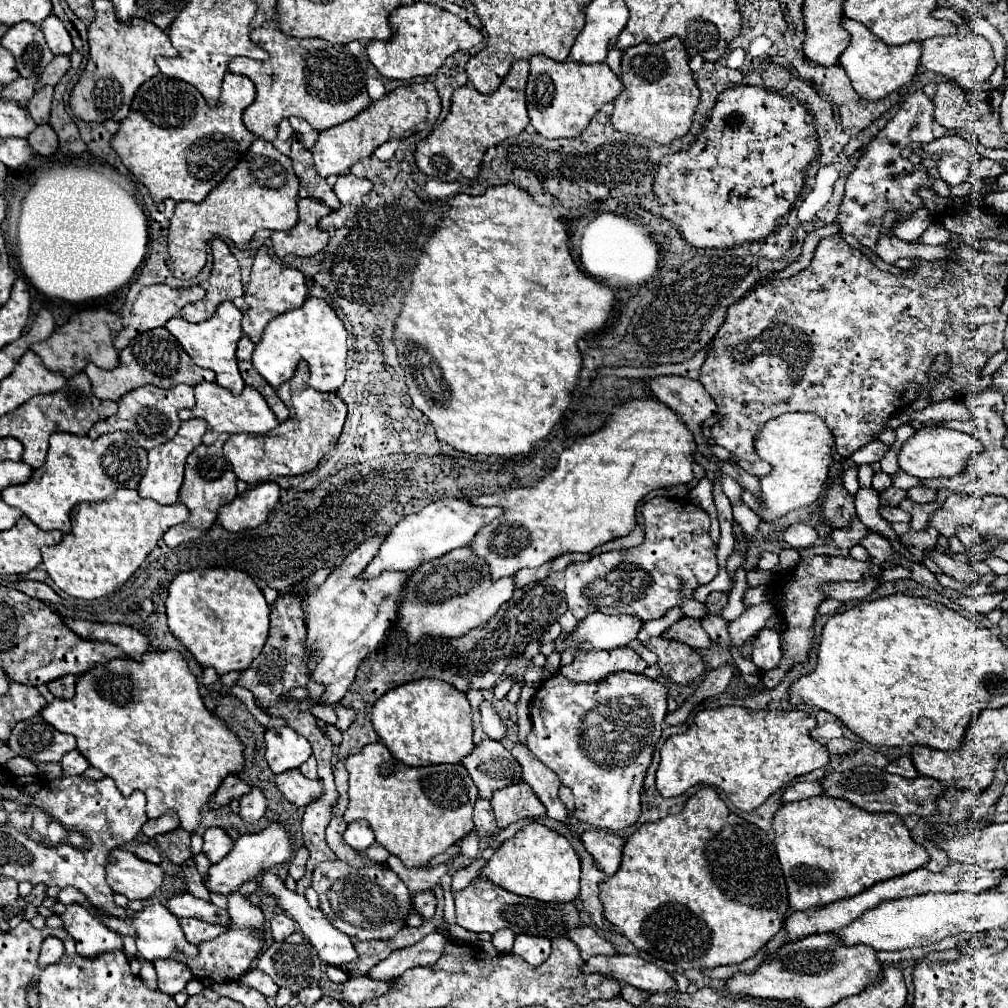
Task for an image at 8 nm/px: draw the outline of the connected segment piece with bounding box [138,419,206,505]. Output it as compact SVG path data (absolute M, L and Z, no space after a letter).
M188 419L188 421L182 421L182 427L178 429L174 439L170 439L164 445L158 445L158 447L150 449L148 451L148 469L146 469L146 475L140 481L140 487L138 487L140 497L152 499L152 501L162 503L162 505L176 503L178 501L178 491L180 491L180 485L182 485L182 479L184 479L186 457L202 443L204 433L206 433L206 421Z

